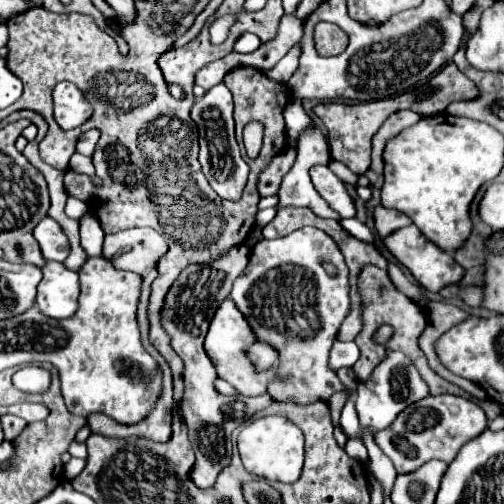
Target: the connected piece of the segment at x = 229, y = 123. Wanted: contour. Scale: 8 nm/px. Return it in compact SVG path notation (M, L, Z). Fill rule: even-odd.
M221 83L211 87L205 97L201 97L191 109L191 119L199 129L199 163L201 171L207 177L209 185L223 199L237 201L243 187L247 185L249 165L243 161L239 153L239 145L235 141L235 123L233 123L233 99L231 91Z

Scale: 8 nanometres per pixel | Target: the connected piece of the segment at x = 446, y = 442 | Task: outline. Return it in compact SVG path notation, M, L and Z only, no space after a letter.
M429 395L409 405L409 409L401 411L389 429L377 431L375 443L393 461L397 473L411 473L431 459L451 463L459 453L459 449L467 441L481 435L485 429L487 429L487 417L477 403L463 399L459 395L437 395L437 397Z

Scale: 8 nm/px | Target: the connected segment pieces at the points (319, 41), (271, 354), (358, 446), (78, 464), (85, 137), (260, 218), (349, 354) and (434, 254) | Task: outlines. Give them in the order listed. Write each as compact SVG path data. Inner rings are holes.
M319 23L315 27L315 47L321 56L336 56L345 51L347 35L331 23Z
M251 343L245 349L245 355L257 371L267 371L277 363L277 353L273 351L273 347L267 347L267 343Z
M349 438L345 446L345 452L353 459L366 461L368 453L361 439Z
M73 457L73 459L63 467L63 477L65 477L67 481L71 481L73 477L77 477L77 475L83 471L83 467L85 467L85 461Z
M89 129L89 131L85 131L85 133L81 135L79 143L77 143L79 153L83 153L83 155L93 155L93 149L95 149L99 137L101 137L99 133L101 133L99 129Z
M270 207L260 210L256 215L255 226L263 228L272 221L276 214L277 214L276 207Z
M335 341L333 349L331 349L331 355L329 355L329 367L333 371L337 371L339 367L353 365L357 359L359 359L359 347L355 343Z
M409 225L409 227L403 227L395 233L391 233L387 239L383 239L383 243L393 253L393 257L413 273L413 277L419 281L419 285L433 295L437 295L447 285L459 283L465 275L465 269L453 259L453 255L439 249L435 243L431 243L415 225Z

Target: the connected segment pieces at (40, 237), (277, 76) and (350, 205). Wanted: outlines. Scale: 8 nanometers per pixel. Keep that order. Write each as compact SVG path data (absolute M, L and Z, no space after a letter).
M45 217L39 221L39 225L33 231L35 239L39 241L39 247L43 251L43 257L47 261L59 261L63 263L69 255L69 239L65 237L61 225L53 221L51 217Z
M299 43L293 45L293 47L287 51L287 55L285 55L271 71L265 71L265 75L271 77L271 79L275 79L275 81L279 81L279 83L287 83L289 77L293 75L293 71L297 69L297 65L299 65L299 49L301 49Z
M317 165L309 169L311 181L317 189L317 193L345 219L345 217L355 217L355 201L349 195L345 183L327 167L327 165Z

